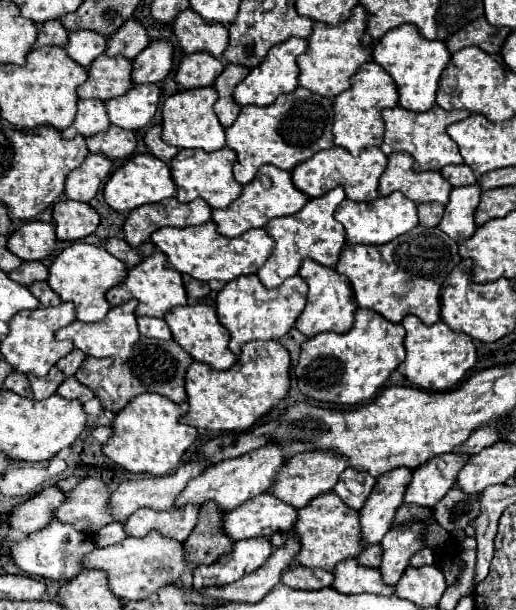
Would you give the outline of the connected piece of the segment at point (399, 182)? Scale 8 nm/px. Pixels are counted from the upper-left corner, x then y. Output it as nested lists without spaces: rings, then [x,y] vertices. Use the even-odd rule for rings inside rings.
[[[390,152],[388,166],[380,176],[380,194],[388,196],[392,192],[402,192],[416,204],[440,202],[446,204],[452,186],[444,180],[440,172],[418,172],[414,170],[412,156],[404,152]]]

